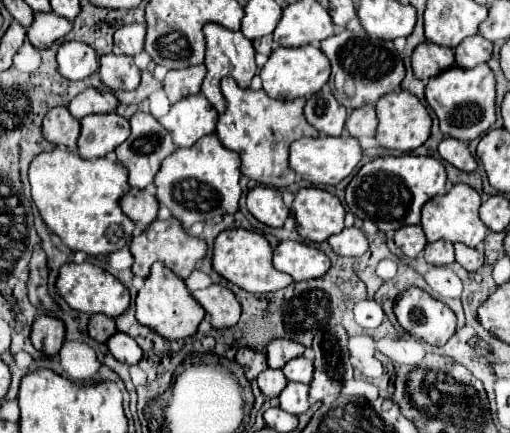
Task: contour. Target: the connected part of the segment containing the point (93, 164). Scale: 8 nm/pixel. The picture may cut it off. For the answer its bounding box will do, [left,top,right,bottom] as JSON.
[30,148,134,256]

